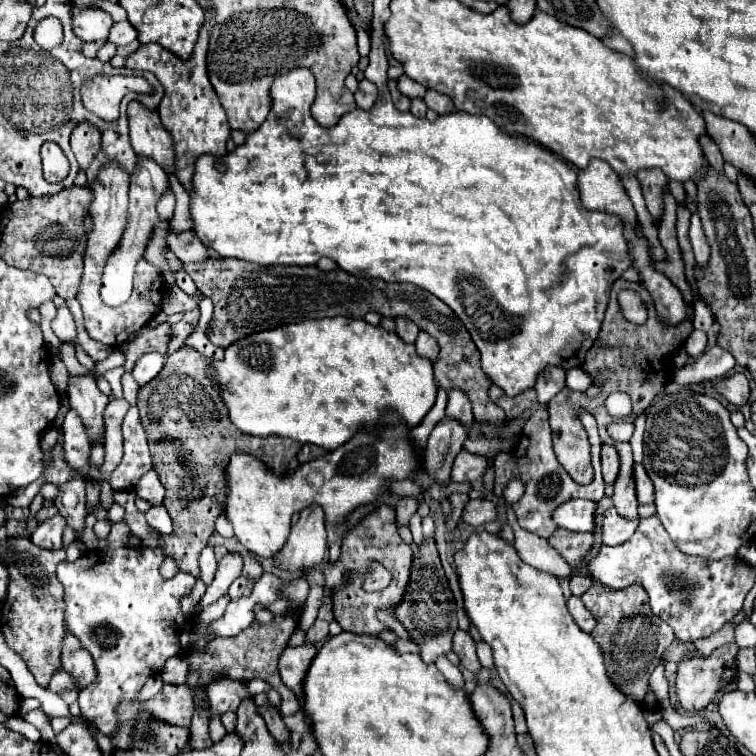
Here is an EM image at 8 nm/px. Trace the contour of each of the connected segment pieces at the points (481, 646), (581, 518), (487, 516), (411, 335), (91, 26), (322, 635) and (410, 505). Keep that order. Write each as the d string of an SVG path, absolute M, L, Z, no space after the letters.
M482 640L476 642L476 654L478 654L482 666L486 666L486 668L494 666L492 664L492 650L490 650L490 646L486 646L486 642L482 642Z
M570 500L558 506L554 512L554 522L572 532L594 532L596 522L596 502L592 500Z
M468 500L462 510L462 520L470 526L482 526L496 518L496 506L490 500Z
M394 318L394 322L396 322L396 334L404 342L414 342L416 340L420 328L412 320L408 320L408 318Z
M74 8L74 32L84 42L106 40L112 26L112 18L96 8Z
M316 620L312 624L312 628L306 632L304 644L318 644L318 642L324 642L326 638L328 638L328 622Z
M414 496L400 498L398 504L396 504L396 522L402 524L402 526L408 524L408 520L416 512L416 508L418 508L418 500Z

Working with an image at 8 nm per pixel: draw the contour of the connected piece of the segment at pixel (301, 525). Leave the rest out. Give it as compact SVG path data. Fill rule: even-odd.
M308 506L300 512L300 520L292 526L284 550L278 552L276 562L280 568L298 572L318 566L326 554L326 530L322 506Z

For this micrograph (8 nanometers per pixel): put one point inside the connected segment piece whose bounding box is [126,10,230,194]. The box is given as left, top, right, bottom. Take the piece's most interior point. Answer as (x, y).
(191, 112)

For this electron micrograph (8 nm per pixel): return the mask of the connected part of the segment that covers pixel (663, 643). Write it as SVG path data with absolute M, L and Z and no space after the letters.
M592 586L582 596L584 606L596 614L598 626L592 630L592 638L606 654L606 668L610 680L634 700L642 700L648 690L648 680L664 650L674 642L674 632L666 622L652 614L646 590L640 586L628 586L626 590L614 590L608 586Z

